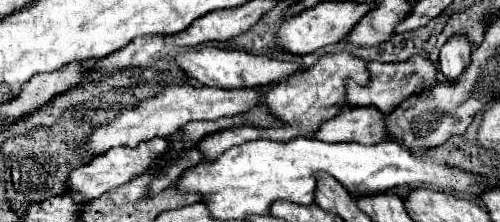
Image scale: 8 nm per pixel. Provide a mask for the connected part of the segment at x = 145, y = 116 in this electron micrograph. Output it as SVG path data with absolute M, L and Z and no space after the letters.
M169 86L161 94L139 102L135 108L123 110L111 124L101 126L93 132L89 138L89 148L95 156L107 152L113 146L137 146L143 140L151 140L155 136L171 136L175 134L183 124L191 120L217 120L217 118L229 118L235 114L249 112L255 104L261 100L261 90L223 90L223 88L209 88L209 86Z

